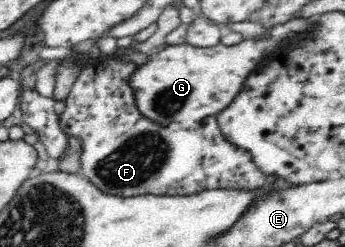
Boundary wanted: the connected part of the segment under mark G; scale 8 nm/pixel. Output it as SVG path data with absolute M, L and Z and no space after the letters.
M316 17L307 20L295 19L287 24L265 28L262 37L246 37L238 45L196 47L189 43L164 44L147 55L144 63L135 63L131 76L136 108L148 120L159 126L180 127L216 116L235 100L248 77L256 70L261 60L270 54L279 43L299 35L313 25Z

